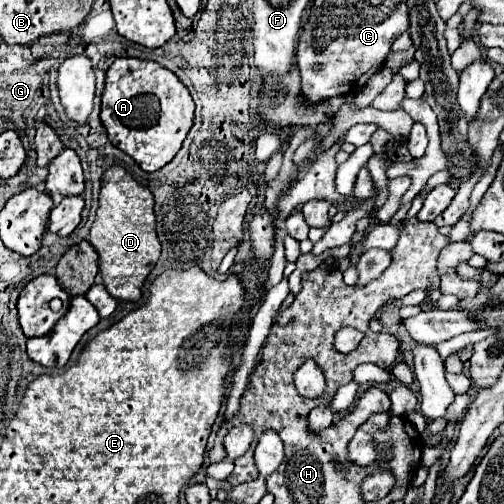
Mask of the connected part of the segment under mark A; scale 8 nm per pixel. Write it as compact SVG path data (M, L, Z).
M116 59L104 81L100 121L114 147L128 153L144 171L158 171L180 151L194 119L194 101L182 81L154 61Z

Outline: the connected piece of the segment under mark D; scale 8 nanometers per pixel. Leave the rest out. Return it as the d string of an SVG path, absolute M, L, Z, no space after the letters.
M120 165L110 167L102 175L100 207L96 211L96 221L90 229L90 243L98 251L100 275L106 289L116 299L138 301L142 295L142 283L146 281L148 273L160 257L160 241L156 235L152 193L136 183L132 175Z

